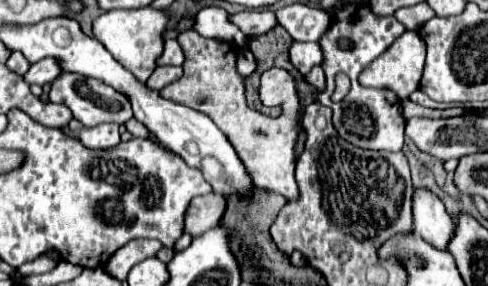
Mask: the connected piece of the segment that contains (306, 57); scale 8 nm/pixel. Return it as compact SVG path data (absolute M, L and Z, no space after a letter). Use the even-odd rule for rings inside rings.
M294 41L290 45L290 61L292 65L302 73L306 75L314 65L320 65L322 61L322 51L316 43L300 43L300 41Z

